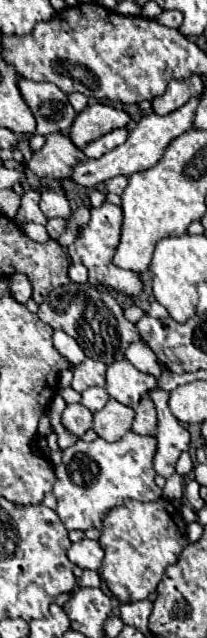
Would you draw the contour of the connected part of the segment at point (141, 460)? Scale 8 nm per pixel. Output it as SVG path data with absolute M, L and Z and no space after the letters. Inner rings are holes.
M129 430L121 440L107 442L97 438L93 442L77 440L69 448L63 450L61 464L55 466L57 482L53 486L53 494L57 498L55 512L67 530L89 530L101 528L103 518L115 506L121 506L125 498L133 498L139 502L149 502L161 498L161 488L155 484L153 456L157 452L155 436L141 436ZM81 470L85 484L77 486L71 480L71 474Z

